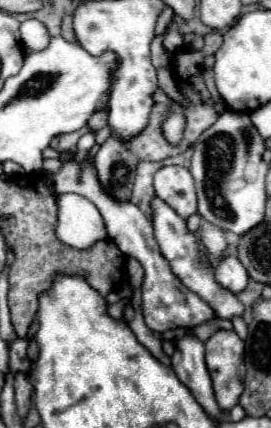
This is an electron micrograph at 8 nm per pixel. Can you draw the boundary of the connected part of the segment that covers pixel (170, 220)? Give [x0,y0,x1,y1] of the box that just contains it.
[152,199,244,319]

